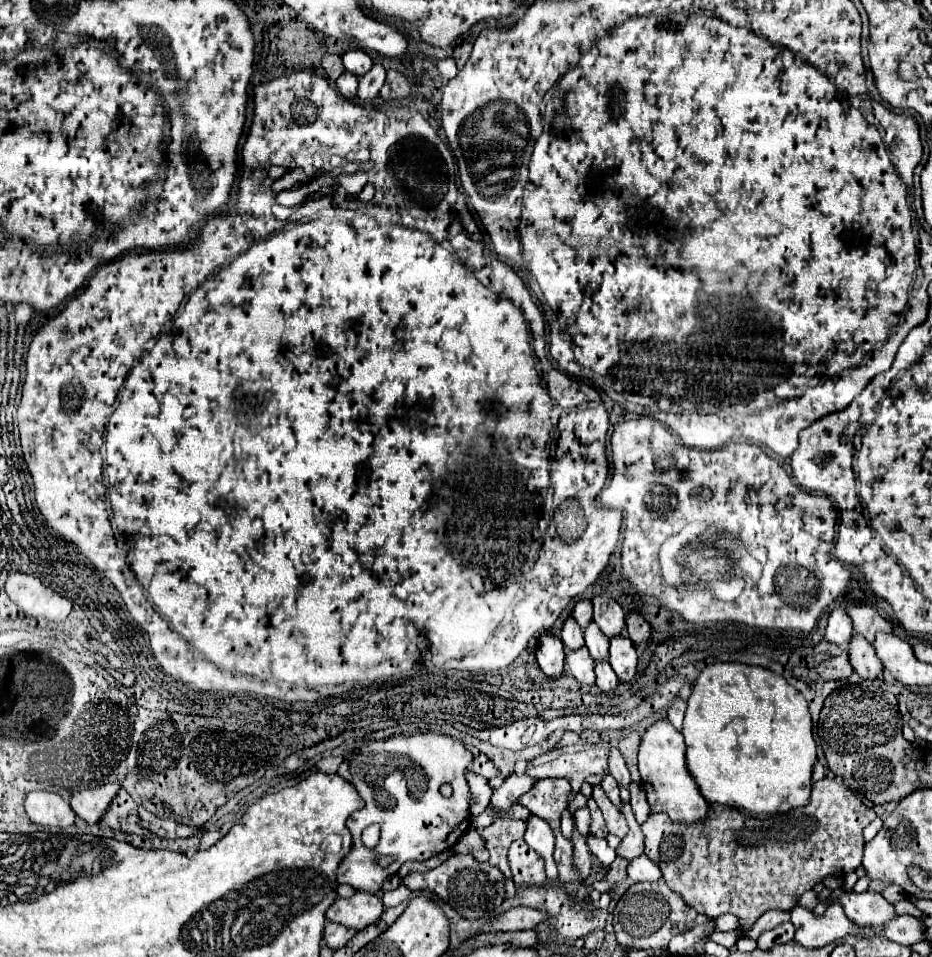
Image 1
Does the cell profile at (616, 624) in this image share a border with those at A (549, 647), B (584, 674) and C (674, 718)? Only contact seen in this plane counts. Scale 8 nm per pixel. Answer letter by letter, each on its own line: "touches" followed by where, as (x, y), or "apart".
A: apart
B: apart
C: apart

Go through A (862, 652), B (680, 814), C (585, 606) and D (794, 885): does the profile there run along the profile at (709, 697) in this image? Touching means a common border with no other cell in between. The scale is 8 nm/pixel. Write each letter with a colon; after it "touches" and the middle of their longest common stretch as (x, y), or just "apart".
A: apart
B: touches (690, 773)
C: apart
D: touches (766, 815)

